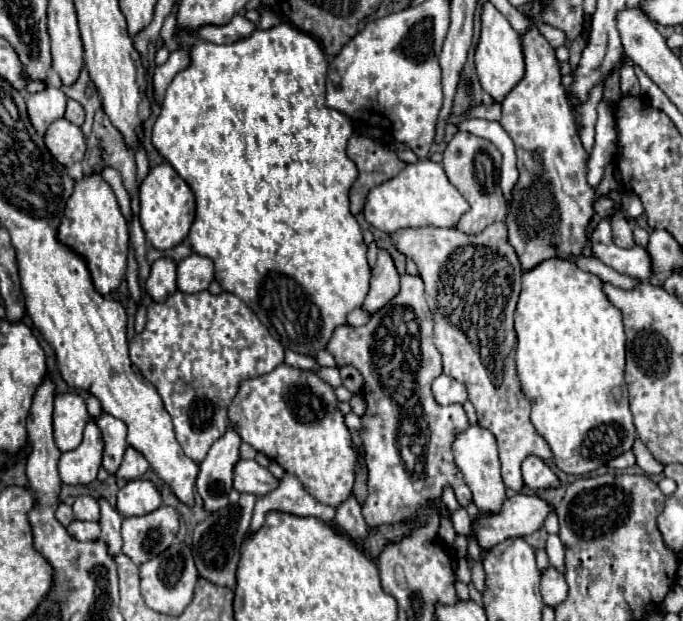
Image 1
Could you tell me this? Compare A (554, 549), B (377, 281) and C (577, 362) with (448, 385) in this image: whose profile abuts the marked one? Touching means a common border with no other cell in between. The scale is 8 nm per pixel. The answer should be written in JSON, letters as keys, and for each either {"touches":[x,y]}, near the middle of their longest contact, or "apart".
{"A":"apart","B":"apart","C":"apart"}

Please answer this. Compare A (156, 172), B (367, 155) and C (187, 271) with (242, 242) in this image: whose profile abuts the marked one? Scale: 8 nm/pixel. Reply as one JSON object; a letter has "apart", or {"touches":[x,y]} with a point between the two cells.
{"A":{"touches":[189,188]},"B":{"touches":[354,178]},"C":{"touches":[207,258]}}

